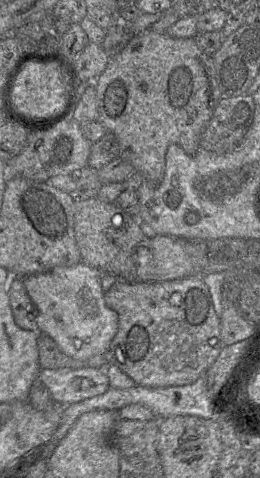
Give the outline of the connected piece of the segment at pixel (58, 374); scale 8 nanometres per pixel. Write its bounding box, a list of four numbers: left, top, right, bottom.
[39,367,110,406]

